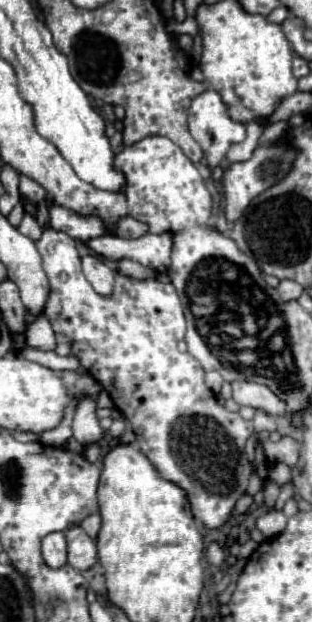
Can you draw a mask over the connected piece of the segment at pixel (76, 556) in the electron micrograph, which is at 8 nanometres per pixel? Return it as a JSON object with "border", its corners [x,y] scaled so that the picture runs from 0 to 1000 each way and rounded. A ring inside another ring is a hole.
{"border":[[[221,842],[221,849],[208,849],[202,859],[215,868],[215,904],[247,916],[292,913],[311,904],[304,868],[292,871],[272,852],[247,842]]]}

